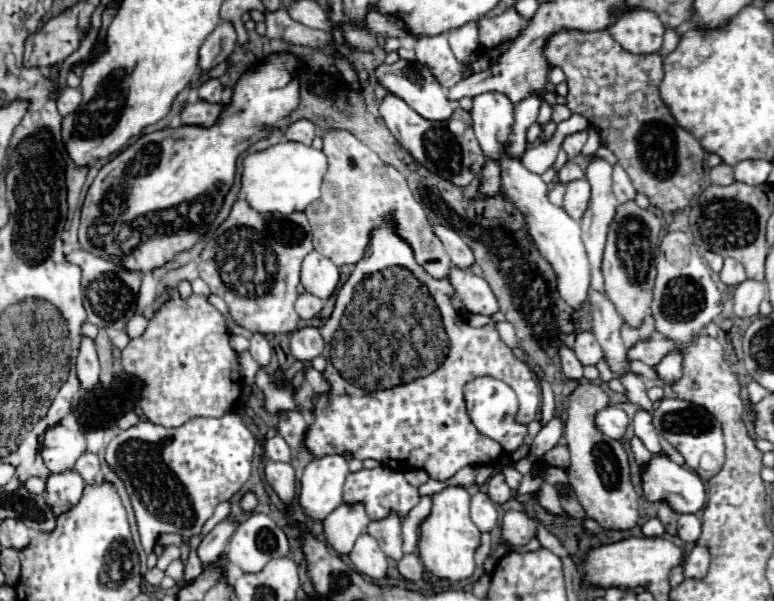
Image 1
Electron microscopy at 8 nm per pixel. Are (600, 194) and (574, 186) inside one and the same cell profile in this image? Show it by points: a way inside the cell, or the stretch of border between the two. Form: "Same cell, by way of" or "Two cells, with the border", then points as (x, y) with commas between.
Two cells, with the border (581, 221), (583, 215), (585, 214), (585, 211), (587, 211), (589, 201), (591, 200), (591, 184), (589, 183), (589, 181), (587, 181), (586, 178)

